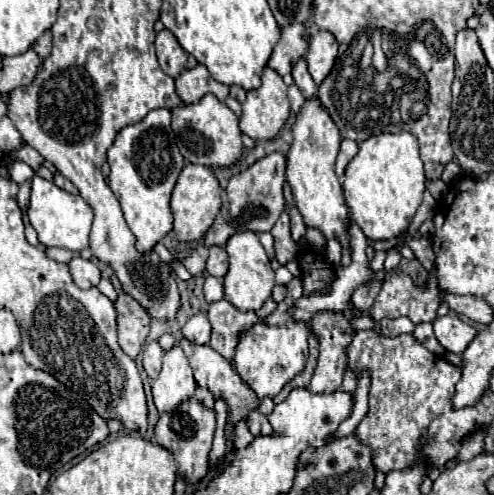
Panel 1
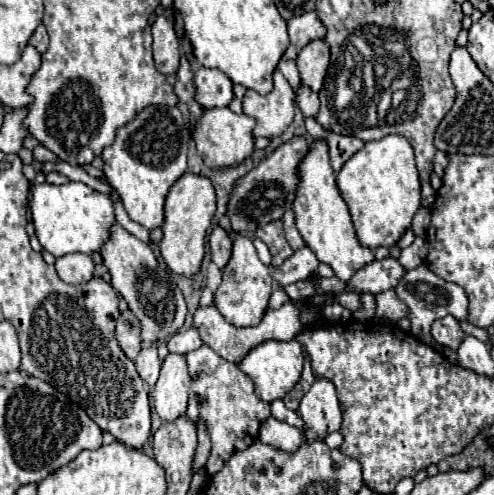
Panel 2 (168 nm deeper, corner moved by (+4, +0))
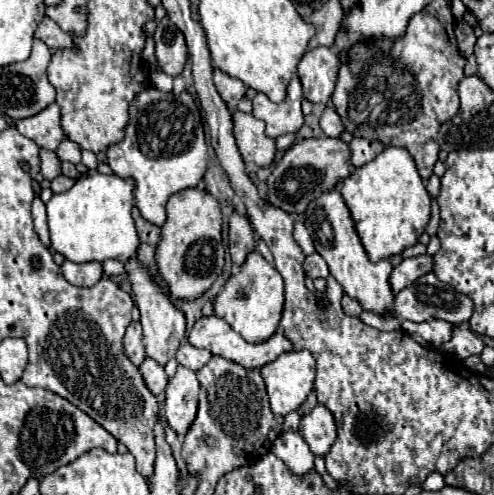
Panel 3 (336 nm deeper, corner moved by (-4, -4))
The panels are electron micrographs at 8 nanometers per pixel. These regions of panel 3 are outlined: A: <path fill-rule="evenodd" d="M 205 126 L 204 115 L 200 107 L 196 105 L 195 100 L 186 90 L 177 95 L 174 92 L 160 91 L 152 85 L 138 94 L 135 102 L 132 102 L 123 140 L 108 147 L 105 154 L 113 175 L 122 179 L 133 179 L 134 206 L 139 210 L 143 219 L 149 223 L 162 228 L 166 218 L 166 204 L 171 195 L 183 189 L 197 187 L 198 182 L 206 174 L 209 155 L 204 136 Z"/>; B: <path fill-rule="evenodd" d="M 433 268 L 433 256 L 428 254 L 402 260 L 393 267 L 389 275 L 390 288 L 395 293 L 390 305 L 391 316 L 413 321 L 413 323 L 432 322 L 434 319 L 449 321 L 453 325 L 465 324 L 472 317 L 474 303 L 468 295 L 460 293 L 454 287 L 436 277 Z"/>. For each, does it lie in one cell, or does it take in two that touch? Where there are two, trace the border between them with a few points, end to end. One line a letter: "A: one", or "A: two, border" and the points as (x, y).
A: one
B: two, border (431, 272), (428, 271), (422, 274), (395, 294)

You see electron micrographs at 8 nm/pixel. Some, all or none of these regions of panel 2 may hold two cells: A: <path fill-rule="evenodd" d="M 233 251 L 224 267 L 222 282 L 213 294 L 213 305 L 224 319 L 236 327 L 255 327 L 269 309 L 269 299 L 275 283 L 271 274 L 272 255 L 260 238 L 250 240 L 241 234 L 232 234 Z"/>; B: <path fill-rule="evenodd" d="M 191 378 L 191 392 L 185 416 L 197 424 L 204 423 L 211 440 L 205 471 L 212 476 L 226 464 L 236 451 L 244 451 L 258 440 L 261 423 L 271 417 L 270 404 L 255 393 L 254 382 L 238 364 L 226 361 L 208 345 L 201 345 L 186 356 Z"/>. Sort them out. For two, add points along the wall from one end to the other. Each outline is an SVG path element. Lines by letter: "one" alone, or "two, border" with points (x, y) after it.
A: two, border (253, 241), (252, 243), (259, 258), (270, 266)
B: one

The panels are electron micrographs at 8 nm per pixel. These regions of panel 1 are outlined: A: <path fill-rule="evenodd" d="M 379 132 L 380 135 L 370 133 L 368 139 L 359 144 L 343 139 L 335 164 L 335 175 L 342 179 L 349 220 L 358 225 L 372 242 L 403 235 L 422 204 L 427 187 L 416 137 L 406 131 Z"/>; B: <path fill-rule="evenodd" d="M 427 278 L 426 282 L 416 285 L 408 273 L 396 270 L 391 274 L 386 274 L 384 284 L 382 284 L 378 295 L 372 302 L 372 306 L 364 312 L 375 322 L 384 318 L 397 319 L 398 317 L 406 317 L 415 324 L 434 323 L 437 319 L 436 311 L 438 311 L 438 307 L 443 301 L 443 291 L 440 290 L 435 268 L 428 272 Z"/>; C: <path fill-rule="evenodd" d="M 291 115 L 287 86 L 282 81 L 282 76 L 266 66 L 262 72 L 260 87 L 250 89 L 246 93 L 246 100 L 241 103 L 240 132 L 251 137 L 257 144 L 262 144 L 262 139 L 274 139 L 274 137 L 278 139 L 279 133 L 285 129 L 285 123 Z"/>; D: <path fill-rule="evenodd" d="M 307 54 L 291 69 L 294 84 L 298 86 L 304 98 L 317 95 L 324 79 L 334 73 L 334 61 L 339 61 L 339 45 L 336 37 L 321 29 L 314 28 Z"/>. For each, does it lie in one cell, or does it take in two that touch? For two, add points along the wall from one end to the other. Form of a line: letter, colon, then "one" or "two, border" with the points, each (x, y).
A: two, border (359, 144), (357, 152), (345, 166), (342, 178)
B: one
C: one
D: two, border (304, 57), (311, 79), (319, 86)

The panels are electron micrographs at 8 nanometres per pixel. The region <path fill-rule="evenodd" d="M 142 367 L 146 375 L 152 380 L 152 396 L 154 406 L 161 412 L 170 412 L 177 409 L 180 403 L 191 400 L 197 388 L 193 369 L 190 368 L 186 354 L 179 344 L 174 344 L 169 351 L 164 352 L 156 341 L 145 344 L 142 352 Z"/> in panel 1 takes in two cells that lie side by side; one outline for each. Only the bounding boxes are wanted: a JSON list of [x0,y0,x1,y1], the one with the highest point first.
[[141,341,164,381],[151,344,196,413]]

